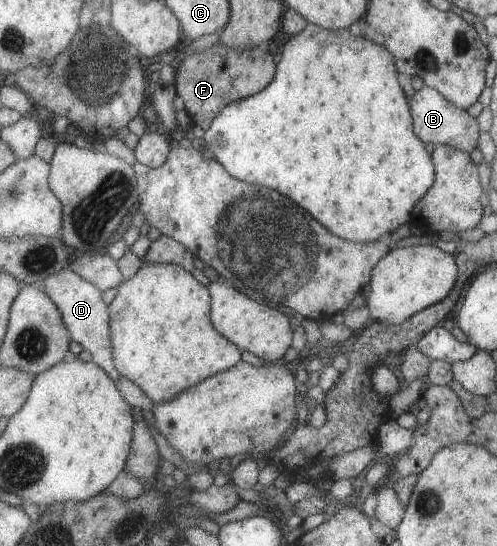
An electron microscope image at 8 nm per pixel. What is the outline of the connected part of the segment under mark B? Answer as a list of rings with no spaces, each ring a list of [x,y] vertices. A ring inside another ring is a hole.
[[[424,85],[410,96],[409,109],[413,122],[414,134],[423,142],[434,145],[445,144],[470,154],[477,146],[480,130],[476,119],[470,117],[465,110],[456,108],[433,88]]]

